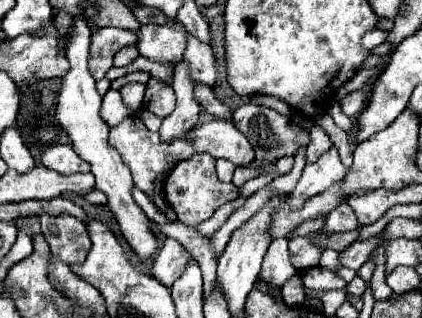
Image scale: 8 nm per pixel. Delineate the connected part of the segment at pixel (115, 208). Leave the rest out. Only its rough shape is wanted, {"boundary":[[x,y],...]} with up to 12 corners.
{"boundary":[[73,20],[57,120],[91,164],[123,236],[139,258],[157,248],[131,198],[133,176],[107,142],[89,72],[89,22]]}

